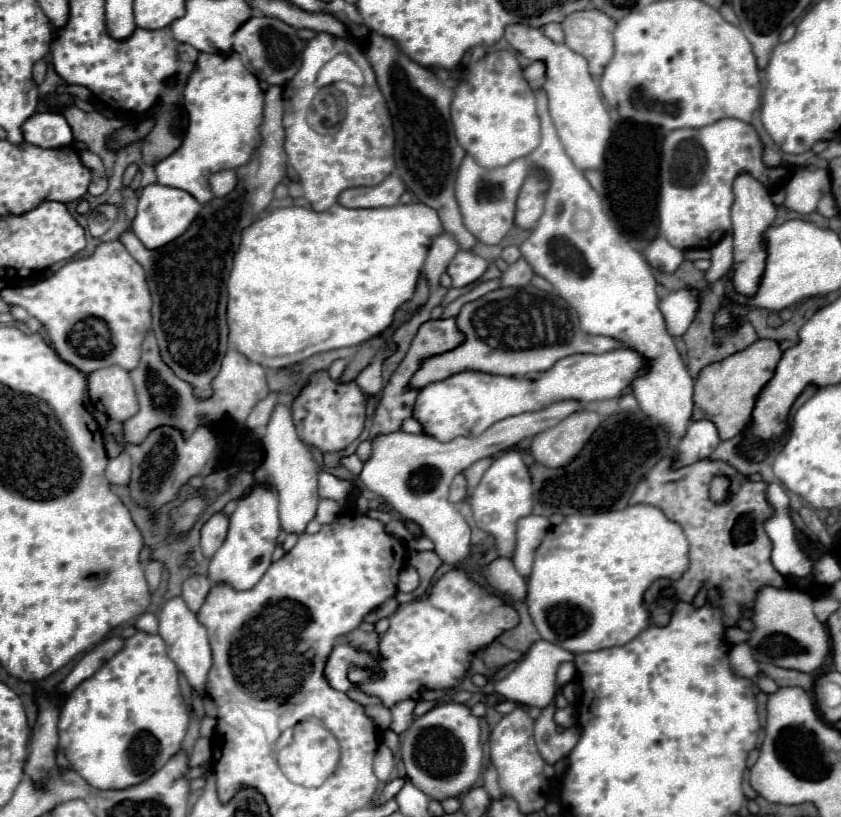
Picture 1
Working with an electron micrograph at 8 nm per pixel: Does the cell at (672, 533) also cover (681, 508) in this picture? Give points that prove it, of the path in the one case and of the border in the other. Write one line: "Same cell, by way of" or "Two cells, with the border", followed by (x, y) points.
Two cells, with the border (641, 504), (659, 507), (671, 521), (681, 524), (684, 534), (690, 543), (688, 554), (690, 567), (688, 570)

